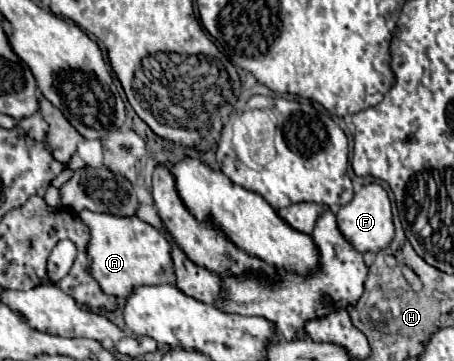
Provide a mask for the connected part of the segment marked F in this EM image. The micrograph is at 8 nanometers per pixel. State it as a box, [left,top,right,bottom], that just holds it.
[336,183,394,251]

